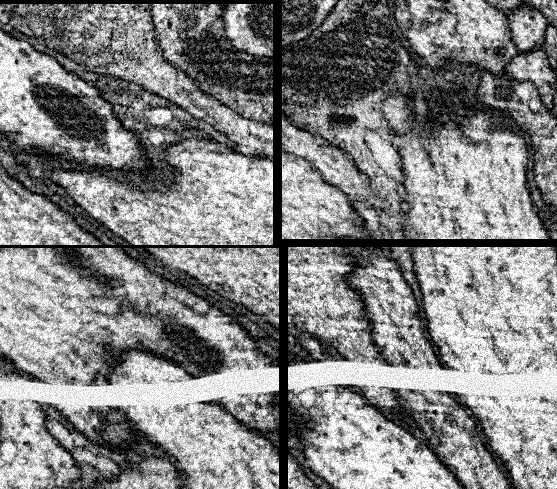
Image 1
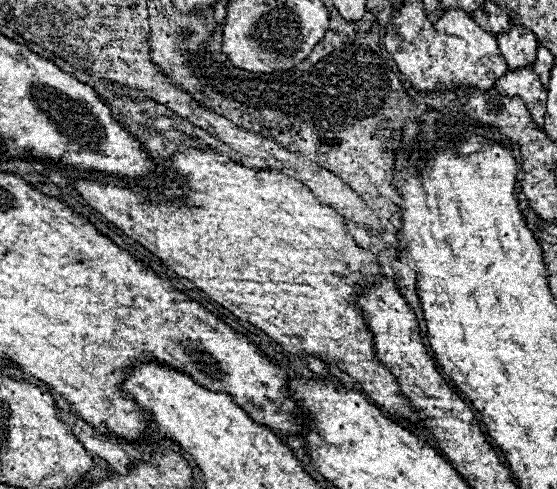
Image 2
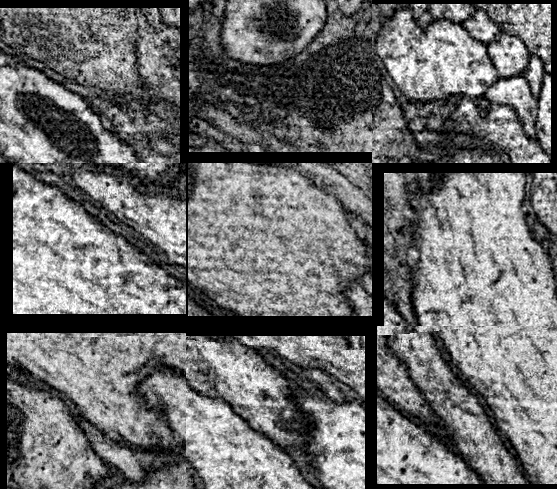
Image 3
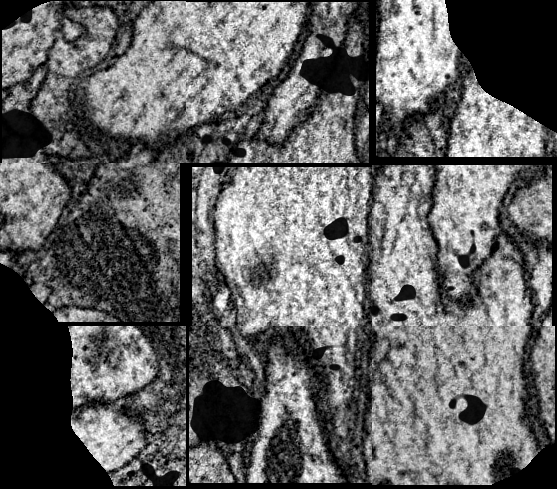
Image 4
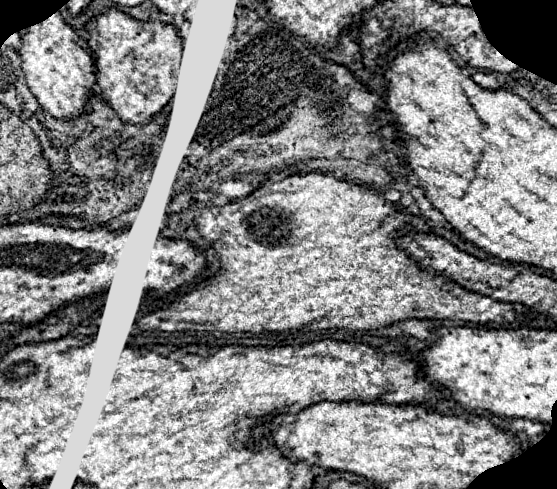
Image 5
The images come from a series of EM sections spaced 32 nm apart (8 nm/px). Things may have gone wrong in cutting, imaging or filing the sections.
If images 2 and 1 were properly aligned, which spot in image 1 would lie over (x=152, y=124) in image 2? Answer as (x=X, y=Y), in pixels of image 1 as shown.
(x=154, y=118)

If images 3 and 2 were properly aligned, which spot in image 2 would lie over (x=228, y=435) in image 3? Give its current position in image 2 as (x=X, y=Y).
(x=231, y=428)

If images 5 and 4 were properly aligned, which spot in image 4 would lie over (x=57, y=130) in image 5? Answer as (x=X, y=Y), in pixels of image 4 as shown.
(x=160, y=444)

